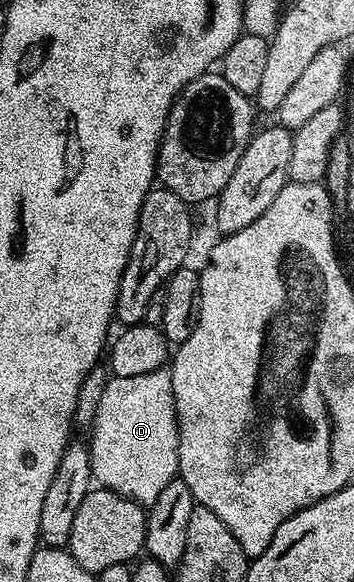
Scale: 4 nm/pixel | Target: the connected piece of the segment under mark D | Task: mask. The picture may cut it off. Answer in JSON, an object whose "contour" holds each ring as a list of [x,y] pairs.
{"contour":[[[166,368],[149,375],[112,376],[102,392],[95,422],[89,429],[91,476],[102,488],[113,491],[141,506],[150,507],[161,490],[176,480],[179,472],[179,428],[175,418],[175,400],[170,372]]]}

